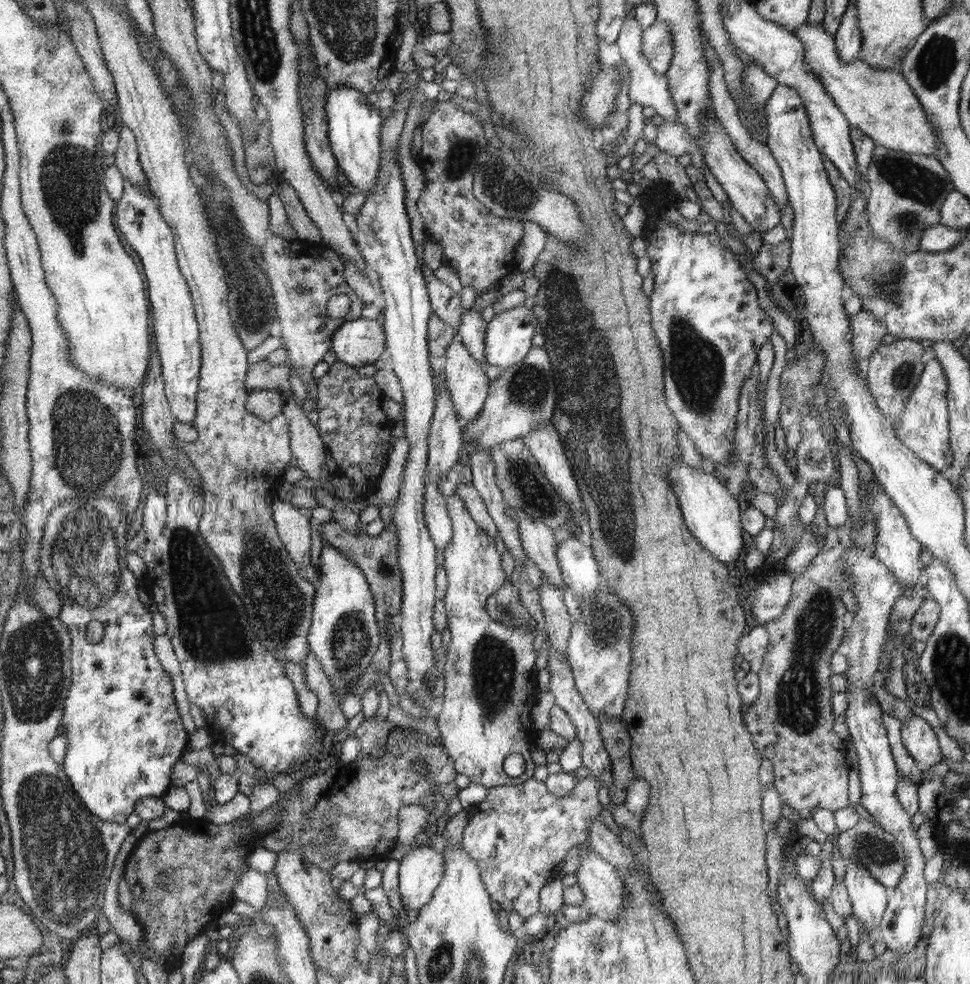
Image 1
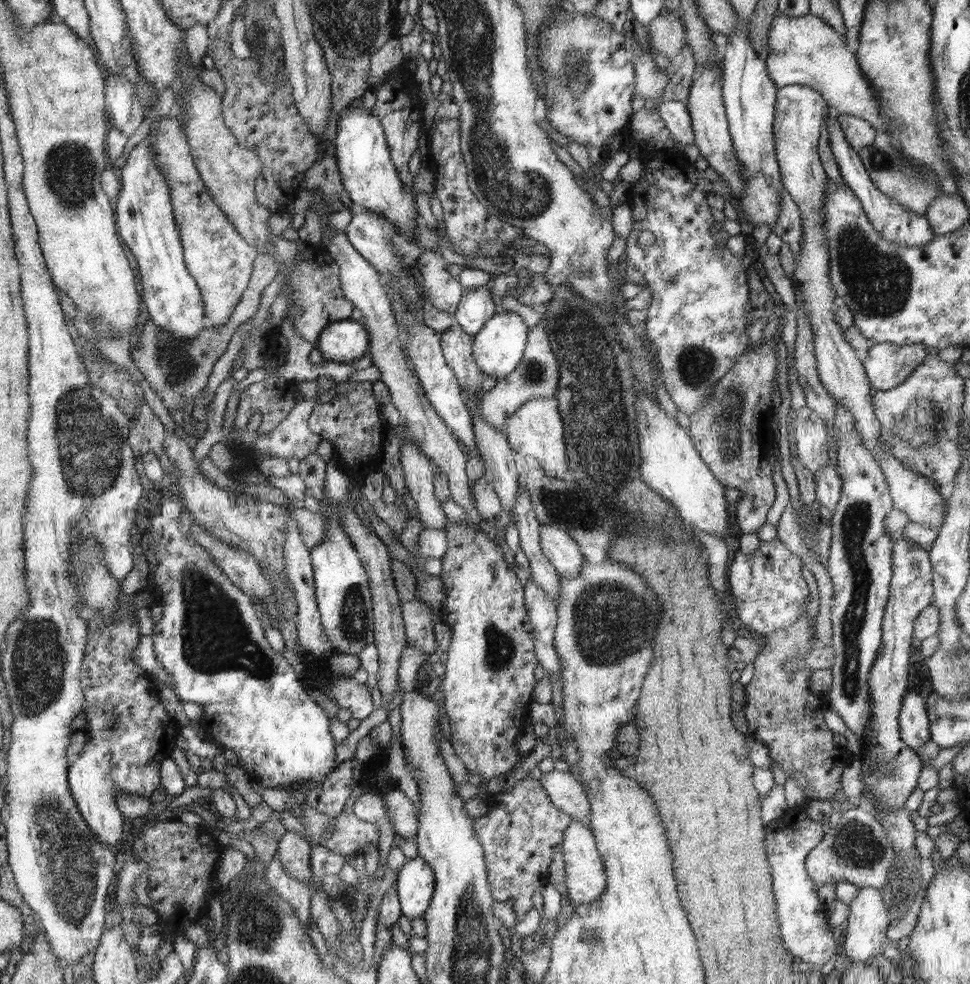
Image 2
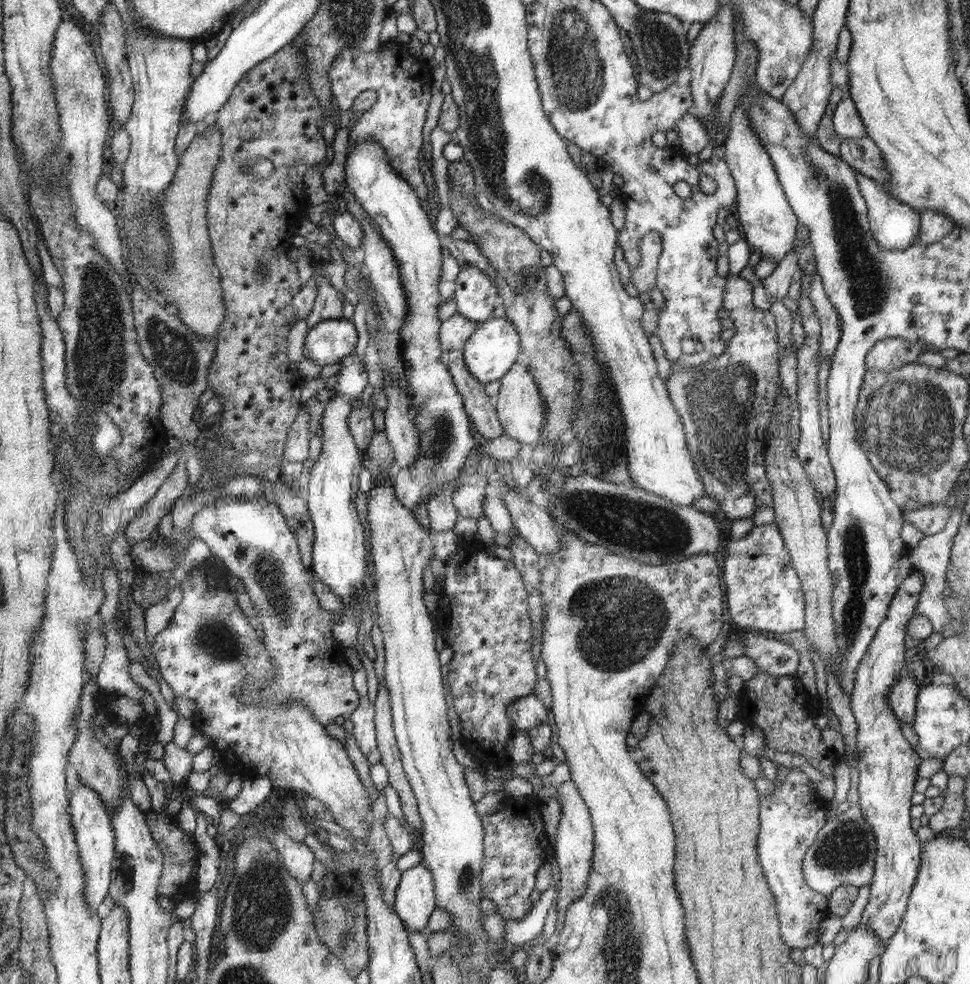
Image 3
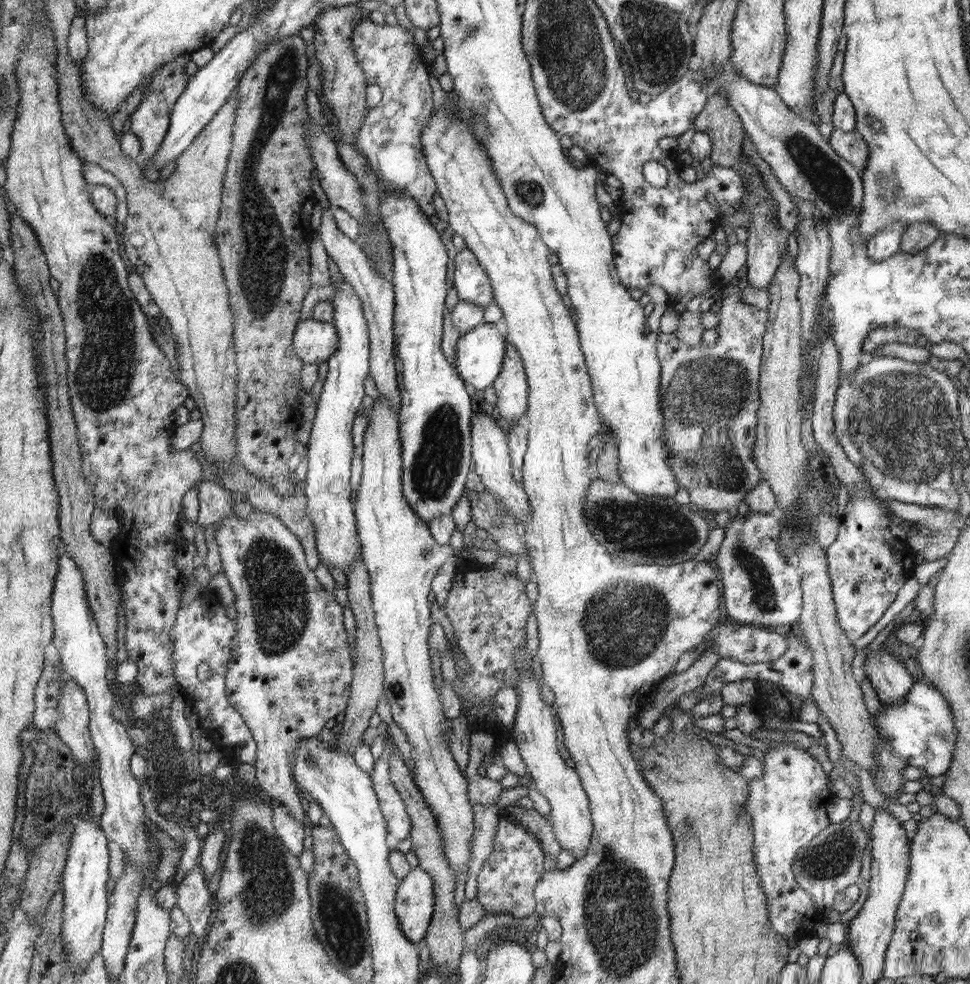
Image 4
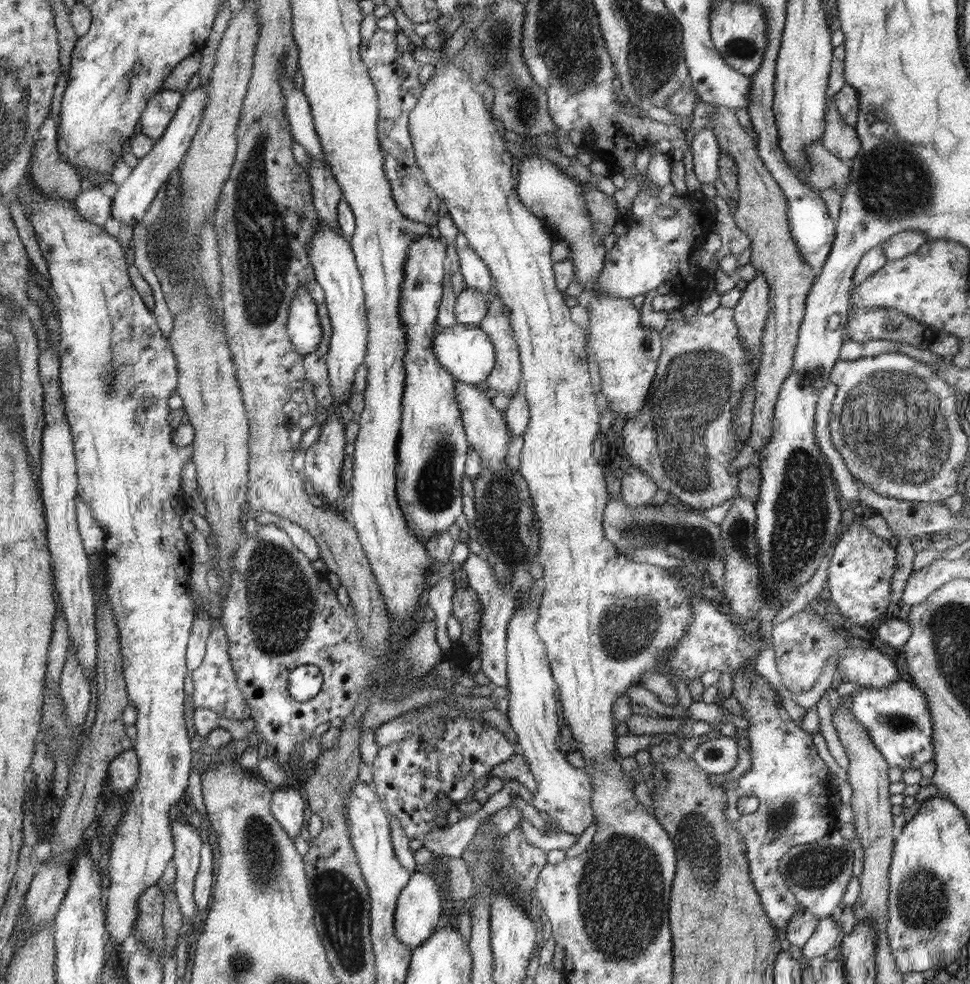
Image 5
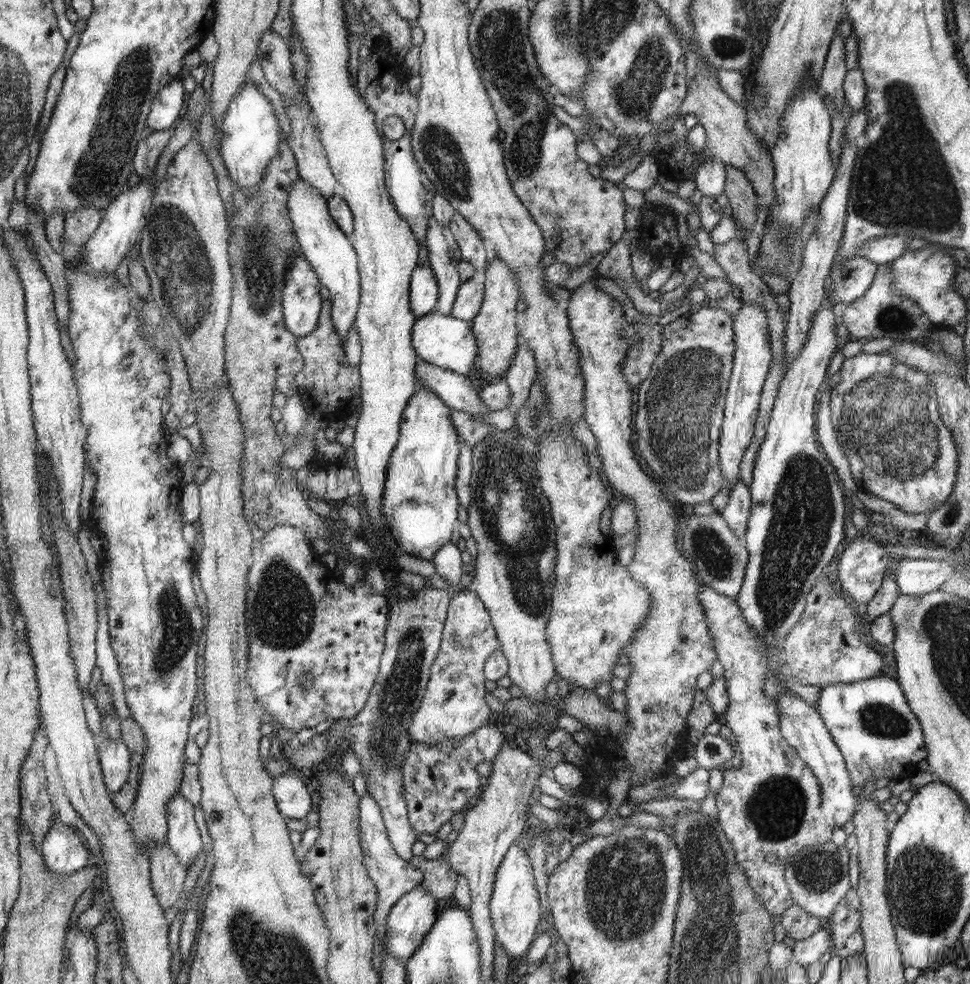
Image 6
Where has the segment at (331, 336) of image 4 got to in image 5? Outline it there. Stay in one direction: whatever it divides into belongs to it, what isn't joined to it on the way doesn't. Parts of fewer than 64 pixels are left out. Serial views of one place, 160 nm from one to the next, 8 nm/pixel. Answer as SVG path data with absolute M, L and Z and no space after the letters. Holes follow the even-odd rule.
M302 286L290 304L288 333L290 340L302 356L308 356L320 348L324 338L318 305L312 300L310 292Z

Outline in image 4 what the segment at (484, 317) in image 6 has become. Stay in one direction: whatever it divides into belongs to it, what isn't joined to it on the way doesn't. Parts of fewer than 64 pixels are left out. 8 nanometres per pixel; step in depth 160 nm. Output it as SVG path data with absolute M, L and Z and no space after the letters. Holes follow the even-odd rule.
M508 342L501 375L493 384L498 401L492 412L507 428L512 423L524 420L528 410L529 383L524 362L518 356L517 348Z

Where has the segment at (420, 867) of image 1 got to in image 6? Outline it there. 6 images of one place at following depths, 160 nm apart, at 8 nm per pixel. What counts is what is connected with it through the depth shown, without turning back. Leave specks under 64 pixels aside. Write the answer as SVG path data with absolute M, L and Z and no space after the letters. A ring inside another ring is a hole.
M419 884L392 908L387 918L386 943L389 955L407 962L422 944L423 938L437 922L436 902L438 898L432 895L429 889Z

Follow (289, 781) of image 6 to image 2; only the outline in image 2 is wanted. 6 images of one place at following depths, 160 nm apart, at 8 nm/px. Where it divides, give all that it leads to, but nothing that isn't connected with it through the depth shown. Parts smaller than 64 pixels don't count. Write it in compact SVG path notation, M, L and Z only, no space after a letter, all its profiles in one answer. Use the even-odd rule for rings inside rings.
M278 854L272 857L266 870L267 879L275 893L293 906L294 912L298 915L303 927L308 931L312 895L309 886L304 881L288 874L282 861L278 858Z

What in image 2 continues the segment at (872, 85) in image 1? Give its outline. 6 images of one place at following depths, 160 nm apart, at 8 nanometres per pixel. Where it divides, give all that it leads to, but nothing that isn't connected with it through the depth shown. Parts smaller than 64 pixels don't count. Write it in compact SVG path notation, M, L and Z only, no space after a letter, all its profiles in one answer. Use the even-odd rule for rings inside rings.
M777 12L766 48L769 48L769 53L764 57L766 70L776 88L793 84L812 87L838 114L859 116L870 122L877 132L887 132L888 119L879 112L879 100L858 66L855 48L845 44L843 38L819 16L809 12L804 16Z

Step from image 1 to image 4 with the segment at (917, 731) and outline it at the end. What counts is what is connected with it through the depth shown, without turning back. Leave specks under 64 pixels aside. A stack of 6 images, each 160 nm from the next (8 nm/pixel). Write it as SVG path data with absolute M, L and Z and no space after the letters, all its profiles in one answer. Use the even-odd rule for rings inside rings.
M874 647L863 664L865 676L884 705L900 704L915 683L908 669L895 656Z

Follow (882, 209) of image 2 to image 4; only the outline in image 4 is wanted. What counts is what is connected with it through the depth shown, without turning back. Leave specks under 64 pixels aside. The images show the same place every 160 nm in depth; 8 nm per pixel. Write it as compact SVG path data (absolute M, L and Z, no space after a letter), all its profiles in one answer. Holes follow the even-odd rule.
M894 221L886 229L872 236L872 239L867 242L870 261L884 261L900 253L900 242L906 228L908 225Z

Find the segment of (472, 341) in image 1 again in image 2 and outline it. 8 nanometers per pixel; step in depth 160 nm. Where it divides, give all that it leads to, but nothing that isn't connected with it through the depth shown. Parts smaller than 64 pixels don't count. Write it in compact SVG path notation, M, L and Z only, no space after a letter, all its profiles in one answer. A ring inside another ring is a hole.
M490 287L465 288L454 313L457 324L472 336L477 335L485 324L496 314L497 302L493 299Z

